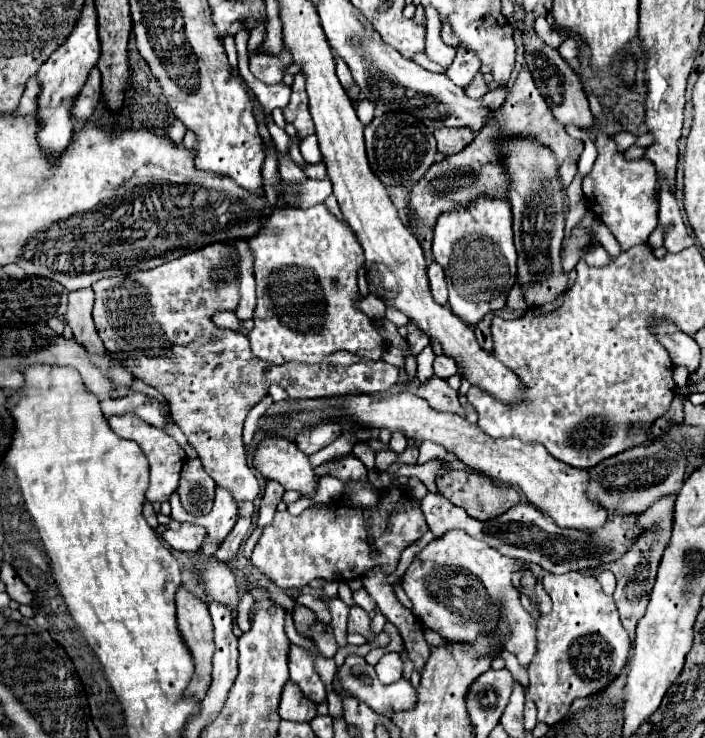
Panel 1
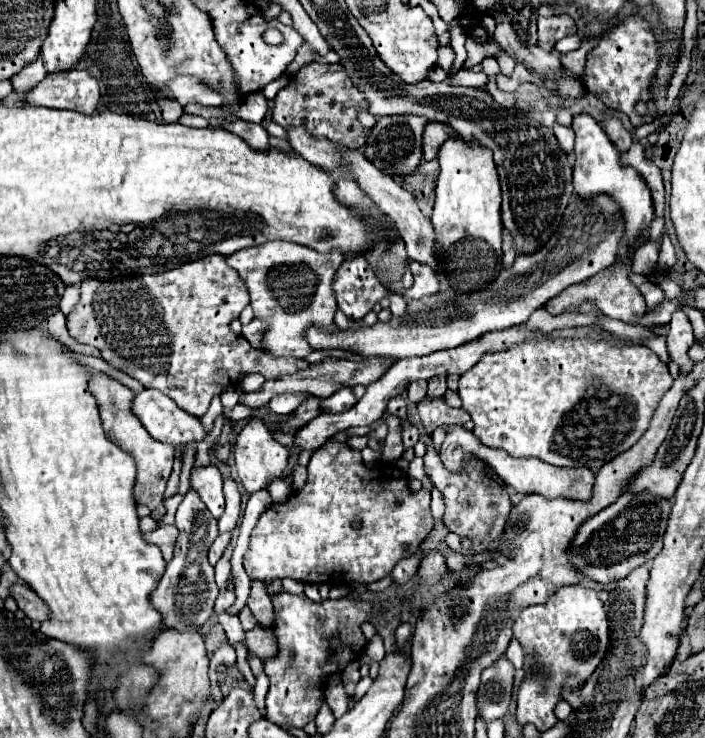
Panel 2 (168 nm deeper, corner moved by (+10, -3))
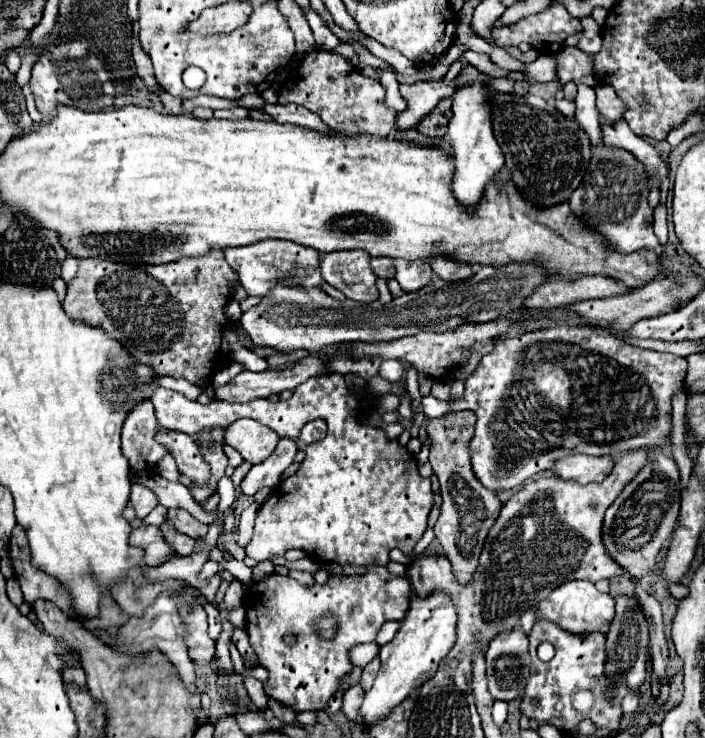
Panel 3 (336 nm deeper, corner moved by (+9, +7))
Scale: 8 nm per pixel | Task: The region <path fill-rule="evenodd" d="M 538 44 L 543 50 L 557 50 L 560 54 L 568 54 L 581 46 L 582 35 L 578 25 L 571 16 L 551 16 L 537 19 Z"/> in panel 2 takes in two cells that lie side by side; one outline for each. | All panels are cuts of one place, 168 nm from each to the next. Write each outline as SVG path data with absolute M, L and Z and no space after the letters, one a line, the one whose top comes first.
M568 14L537 19L538 44L543 50L553 50L558 40L578 32L577 23Z
M578 32L558 40L556 45L554 45L554 49L557 50L560 54L568 54L574 50L578 50L578 48L581 47L581 42L582 35L580 35L580 32Z

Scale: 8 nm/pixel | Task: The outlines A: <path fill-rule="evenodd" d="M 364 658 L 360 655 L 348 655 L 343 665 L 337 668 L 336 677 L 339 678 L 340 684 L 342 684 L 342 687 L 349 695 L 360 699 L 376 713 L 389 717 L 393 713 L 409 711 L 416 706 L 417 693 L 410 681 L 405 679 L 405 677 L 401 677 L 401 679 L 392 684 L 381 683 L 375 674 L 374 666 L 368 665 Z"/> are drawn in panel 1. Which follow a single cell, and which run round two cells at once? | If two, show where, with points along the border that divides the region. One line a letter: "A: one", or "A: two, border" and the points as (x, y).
A: one

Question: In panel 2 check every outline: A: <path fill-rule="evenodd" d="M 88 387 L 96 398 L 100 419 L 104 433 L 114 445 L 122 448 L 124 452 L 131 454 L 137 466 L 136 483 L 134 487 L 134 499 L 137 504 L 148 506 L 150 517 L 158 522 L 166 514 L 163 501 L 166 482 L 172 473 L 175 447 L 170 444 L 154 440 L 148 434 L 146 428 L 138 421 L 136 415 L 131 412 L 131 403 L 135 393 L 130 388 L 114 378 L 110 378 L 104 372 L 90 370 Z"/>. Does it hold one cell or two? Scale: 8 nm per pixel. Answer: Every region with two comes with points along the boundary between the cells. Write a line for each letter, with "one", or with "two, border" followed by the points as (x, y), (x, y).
A: one

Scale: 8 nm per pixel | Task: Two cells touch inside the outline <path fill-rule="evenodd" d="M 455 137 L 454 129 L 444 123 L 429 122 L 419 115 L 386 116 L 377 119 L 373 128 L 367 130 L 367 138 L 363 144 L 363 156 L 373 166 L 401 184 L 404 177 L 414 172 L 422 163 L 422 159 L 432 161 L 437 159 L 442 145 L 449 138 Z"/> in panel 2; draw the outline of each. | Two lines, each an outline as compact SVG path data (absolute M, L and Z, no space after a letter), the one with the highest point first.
M419 115L386 116L377 119L374 127L367 130L366 142L362 147L363 156L386 176L401 184L404 177L414 172L424 159L423 132L426 125L426 118Z
M429 122L423 132L423 155L424 160L437 159L442 145L449 138L455 137L454 129L444 123Z

